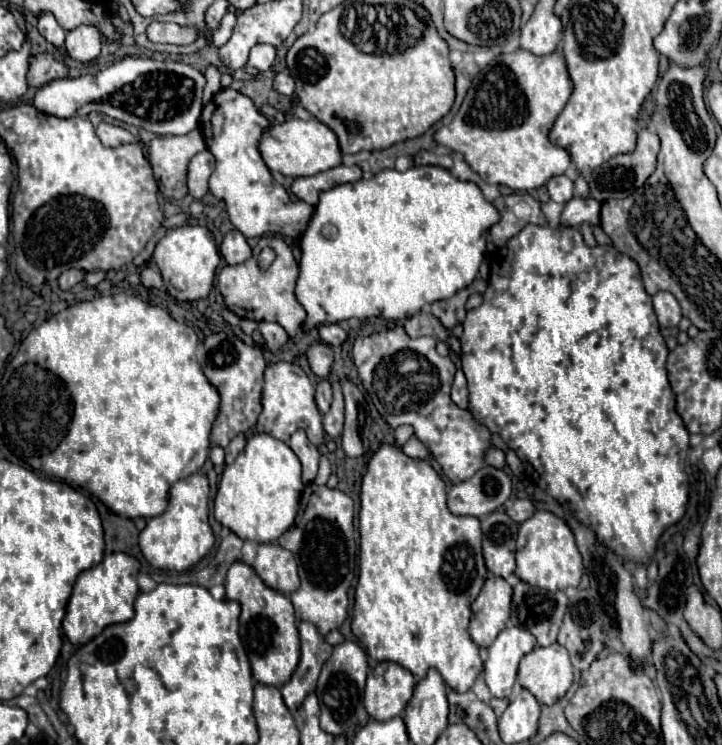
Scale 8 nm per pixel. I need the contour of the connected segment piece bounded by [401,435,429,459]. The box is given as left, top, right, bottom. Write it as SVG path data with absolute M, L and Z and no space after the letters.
M413 435L403 447L403 453L405 455L409 455L409 457L419 457L419 459L427 459L427 455L429 455L429 451L427 451L427 447Z

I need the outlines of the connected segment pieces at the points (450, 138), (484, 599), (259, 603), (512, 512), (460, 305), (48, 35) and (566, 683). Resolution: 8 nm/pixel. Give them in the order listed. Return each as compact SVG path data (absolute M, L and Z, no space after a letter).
M521 47L513 53L501 53L491 65L477 73L455 119L447 125L447 129L439 129L433 137L449 151L461 153L469 167L479 173L483 181L507 185L515 191L537 189L545 185L549 177L563 175L565 169L571 165L569 153L561 147L553 147L547 139L549 127L571 97L571 89L573 85L567 73L567 63L559 51L549 53L547 57L535 57Z
M487 577L481 593L471 603L471 625L469 635L479 645L487 649L495 637L505 629L511 611L511 585L503 577Z
M237 561L229 567L225 589L227 589L225 599L241 603L239 635L247 651L255 681L275 687L285 685L299 665L299 631L295 625L291 599L279 593L277 589L267 587L253 571L253 567L249 567L243 561Z
M515 499L511 503L507 503L505 513L515 521L515 523L523 523L525 519L529 519L533 515L535 507L531 503L531 499Z
M461 289L457 295L443 299L443 301L435 301L431 305L431 313L435 317L439 317L439 321L443 321L445 329L453 329L457 323L461 323L465 319L465 301L469 297L467 289Z
M41 11L37 15L37 29L39 29L39 33L49 43L53 43L55 47L63 47L63 43L65 43L65 29L57 23L57 19L53 17L53 13Z
M559 643L535 647L521 659L517 681L531 691L539 703L557 703L573 683L573 667L567 649Z

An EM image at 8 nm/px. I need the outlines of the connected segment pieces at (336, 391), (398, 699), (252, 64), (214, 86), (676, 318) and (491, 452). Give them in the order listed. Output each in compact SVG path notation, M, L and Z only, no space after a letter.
M331 379L331 385L333 385L333 395L335 395L335 401L331 403L331 409L329 413L323 417L323 425L325 425L325 433L333 439L339 439L341 431L343 431L343 395L341 395L341 385L339 381L333 381Z
M391 661L379 663L367 675L365 687L365 709L377 721L387 721L403 713L407 701L413 695L415 677Z
M255 45L251 49L249 61L245 65L245 71L249 75L259 75L263 71L269 71L275 61L275 47L273 45Z
M209 65L204 75L206 78L206 85L203 90L203 105L207 105L207 101L211 101L211 97L213 97L215 93L219 93L219 89L221 89L221 83L219 83L221 73L219 73L217 67Z
M659 291L657 295L653 295L653 307L655 307L655 315L661 327L673 327L681 321L679 303L671 293Z
M489 447L485 453L485 463L493 467L505 467L505 453L499 447Z

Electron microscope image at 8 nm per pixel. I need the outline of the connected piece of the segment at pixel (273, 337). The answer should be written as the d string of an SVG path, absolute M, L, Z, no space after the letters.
M261 321L261 323L259 323L259 331L263 333L265 343L267 343L267 349L271 349L271 351L279 351L279 349L289 341L287 331L285 331L279 323Z

